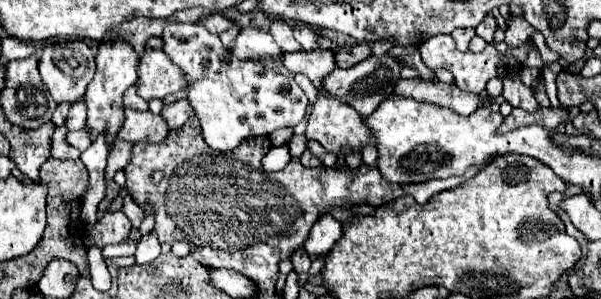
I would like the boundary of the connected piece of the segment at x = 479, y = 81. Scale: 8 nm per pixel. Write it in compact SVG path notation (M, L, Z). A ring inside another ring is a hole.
M444 34L429 37L429 39L425 39L419 46L423 63L425 63L431 71L439 71L439 69L451 71L451 73L455 75L455 79L457 79L459 89L469 91L469 93L481 93L481 91L485 89L487 81L489 81L491 77L495 77L495 67L497 67L499 61L503 61L503 63L509 65L509 59L511 59L511 55L513 55L513 57L523 65L523 63L525 63L525 57L527 57L527 51L529 51L529 45L523 45L523 47L519 47L519 49L507 51L505 57L499 57L499 55L497 55L497 49L495 49L493 45L487 45L485 51L475 53L475 55L471 55L471 53L461 53L457 51L456 43L451 35ZM481 55L487 55L487 57L481 57Z

